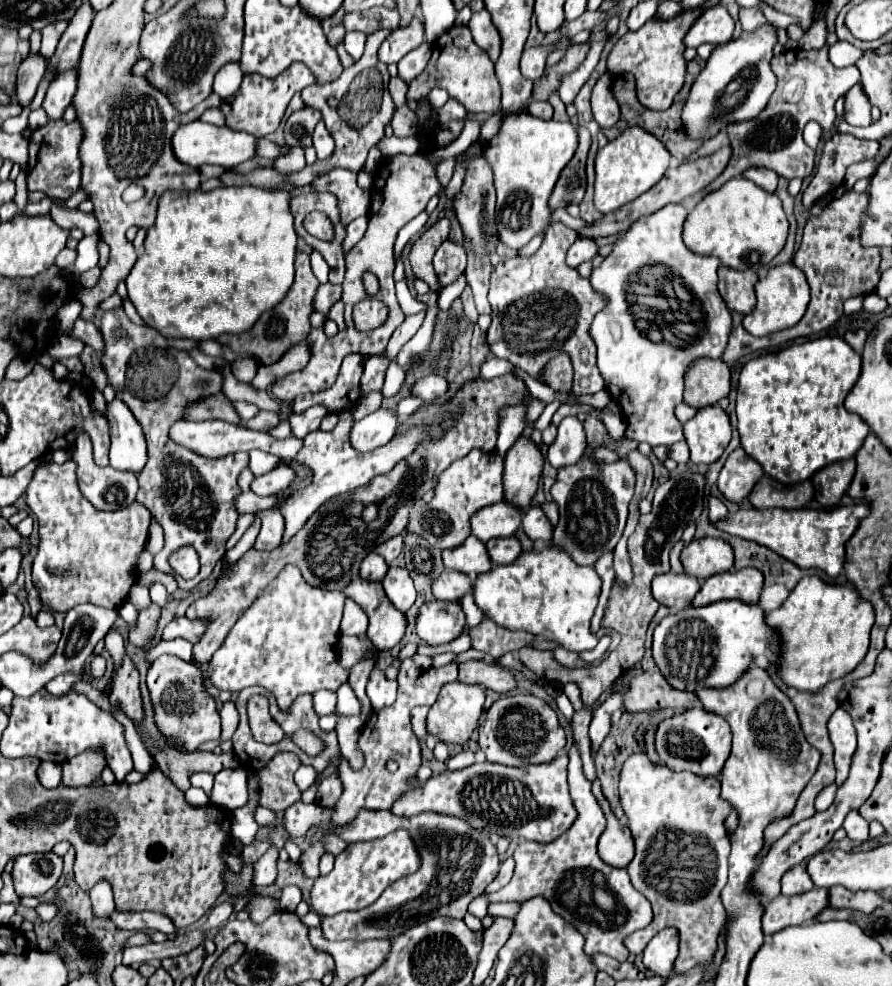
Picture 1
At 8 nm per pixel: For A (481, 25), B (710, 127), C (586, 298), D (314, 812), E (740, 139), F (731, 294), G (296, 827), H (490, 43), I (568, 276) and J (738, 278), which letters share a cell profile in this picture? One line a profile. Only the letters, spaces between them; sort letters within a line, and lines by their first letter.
A H
B
C I
D G
E
F J

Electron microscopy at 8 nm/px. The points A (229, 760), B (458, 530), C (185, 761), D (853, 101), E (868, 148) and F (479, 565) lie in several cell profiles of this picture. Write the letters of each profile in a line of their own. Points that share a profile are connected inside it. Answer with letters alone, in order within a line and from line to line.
A C
B
D
E
F

